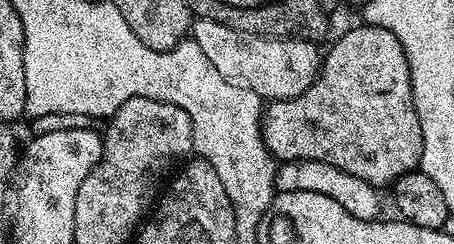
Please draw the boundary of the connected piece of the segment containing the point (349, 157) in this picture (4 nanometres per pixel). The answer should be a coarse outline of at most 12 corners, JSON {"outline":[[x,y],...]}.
{"outline":[[344,31],[313,84],[265,107],[279,163],[375,188],[419,169],[408,56]]}

